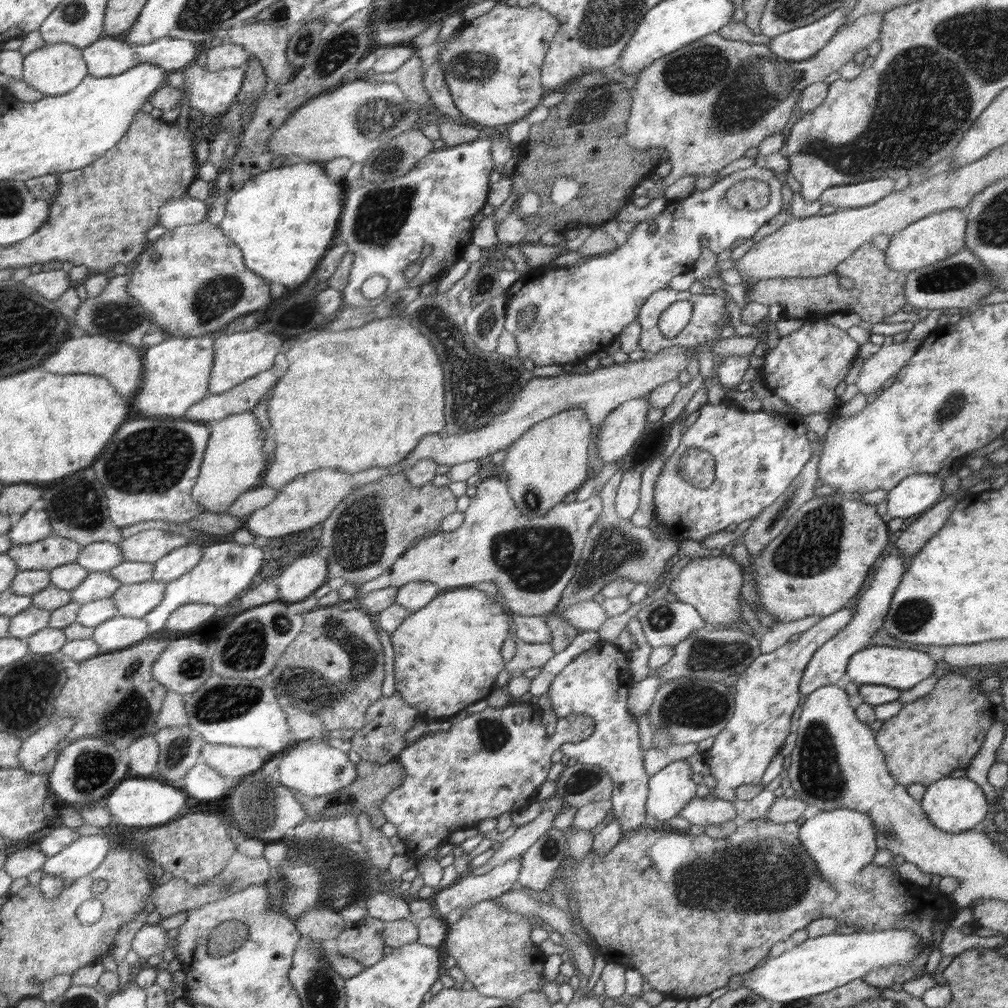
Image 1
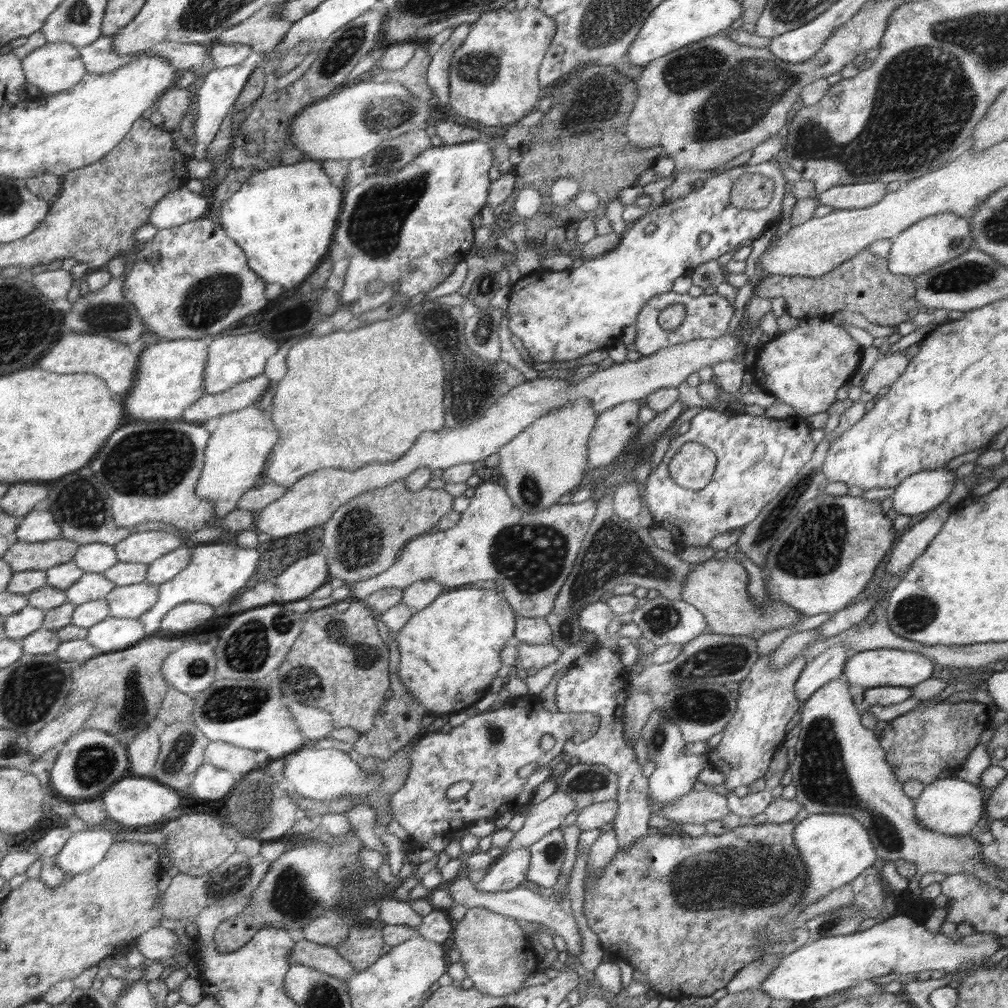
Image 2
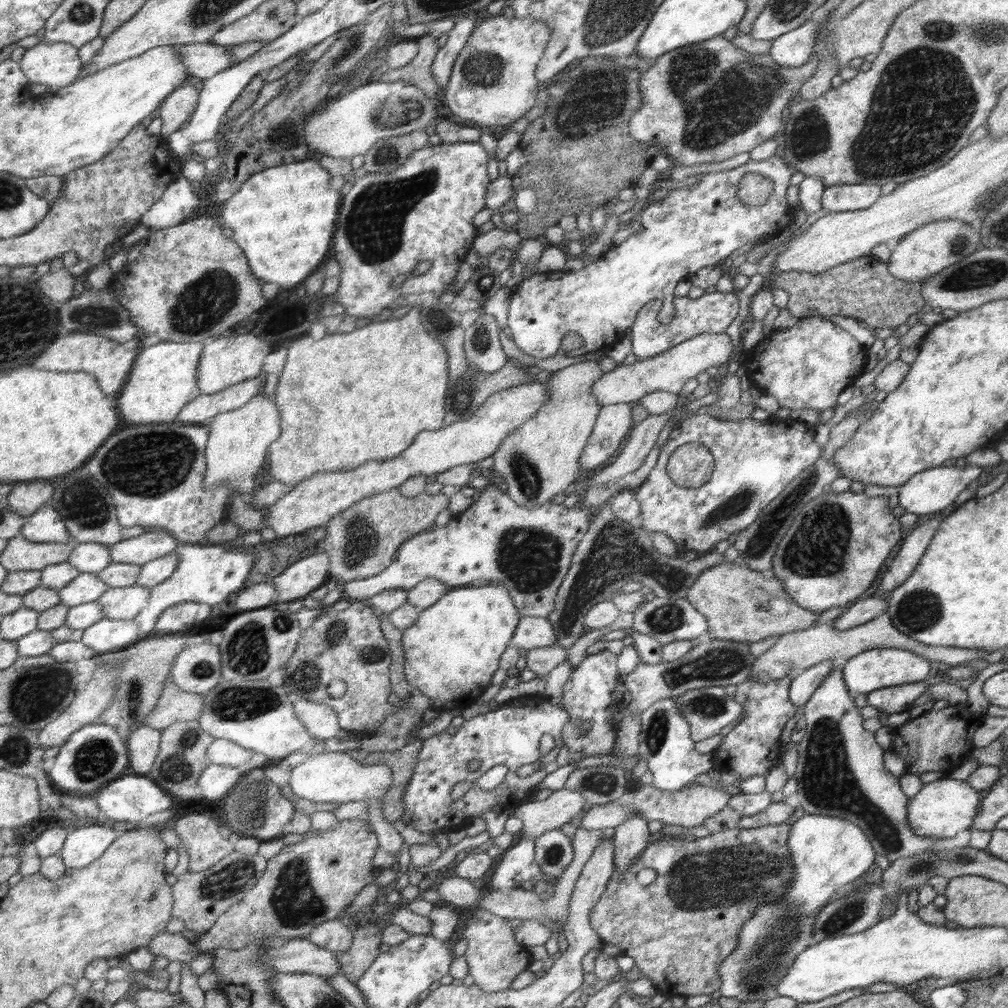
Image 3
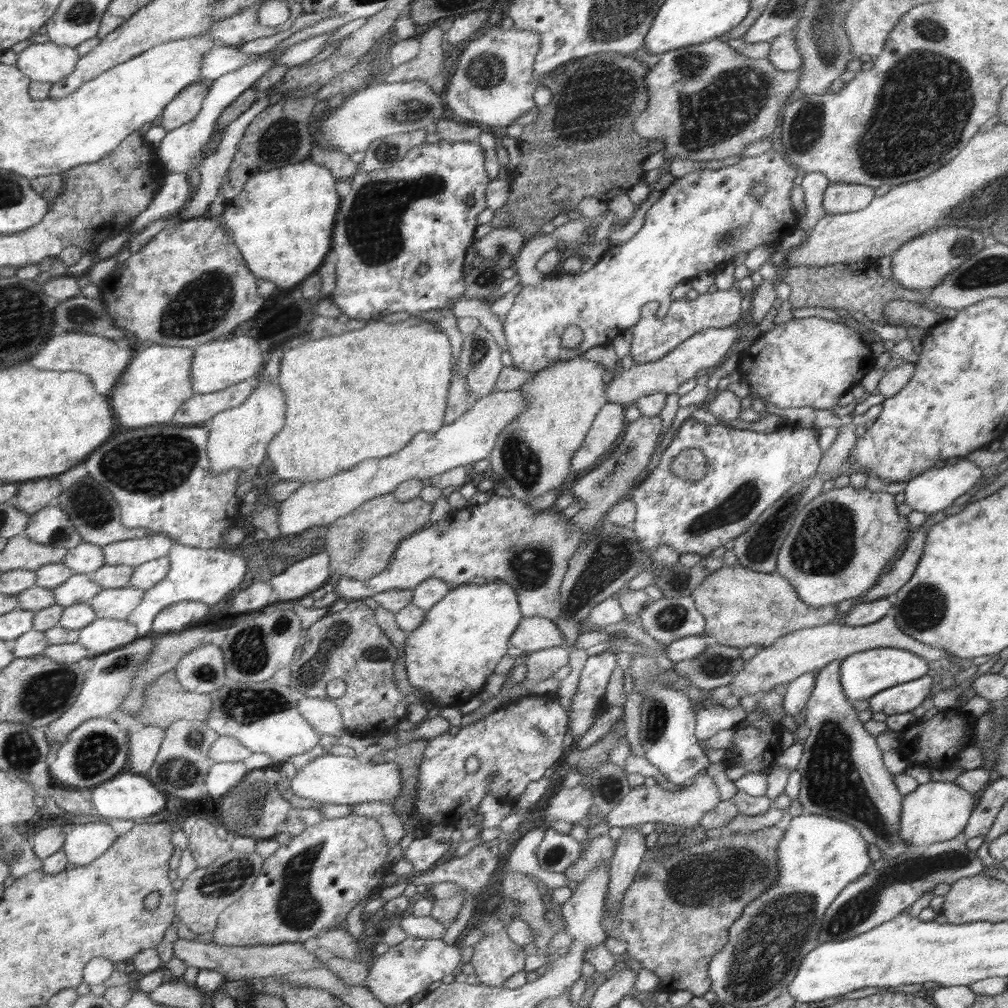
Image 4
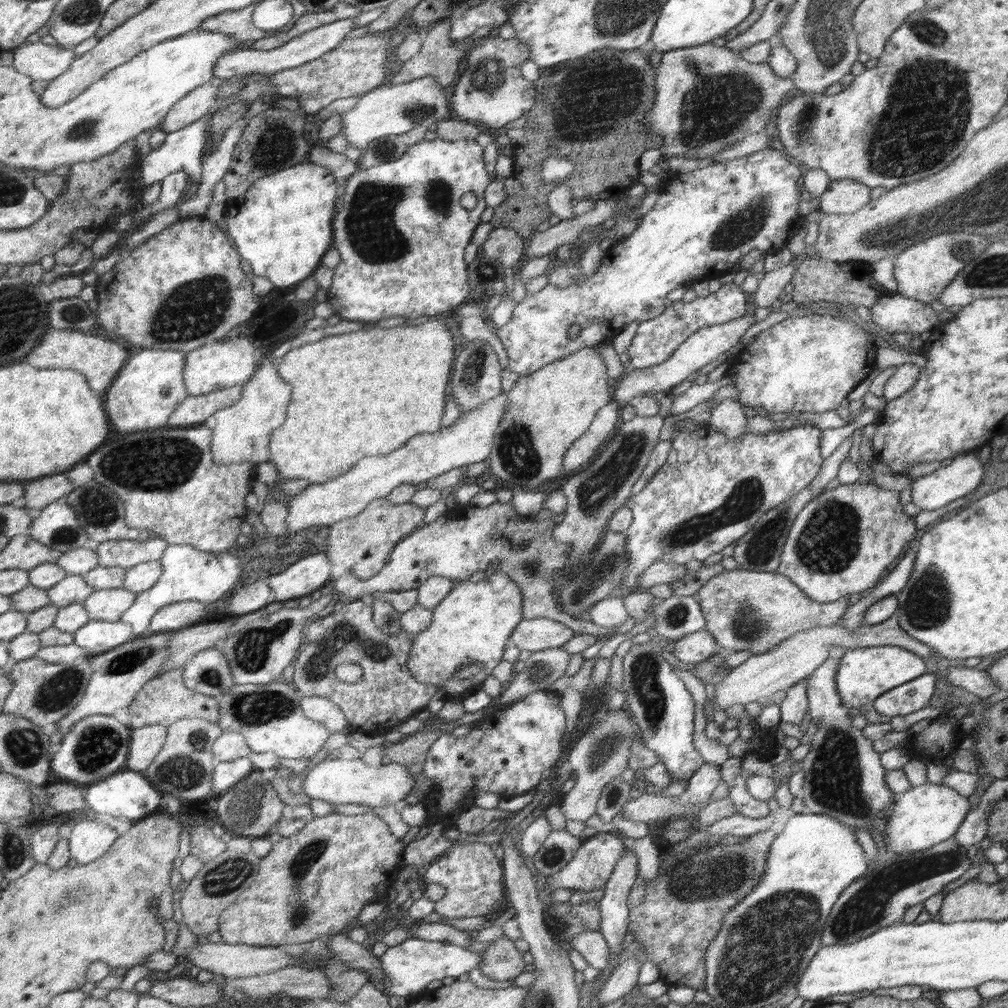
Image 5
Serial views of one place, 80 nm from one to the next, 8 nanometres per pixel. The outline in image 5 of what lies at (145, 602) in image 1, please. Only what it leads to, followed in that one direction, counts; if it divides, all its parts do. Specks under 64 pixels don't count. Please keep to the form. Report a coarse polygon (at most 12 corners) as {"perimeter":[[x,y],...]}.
{"perimeter":[[95,590],[83,602],[90,620],[118,622],[136,592]]}

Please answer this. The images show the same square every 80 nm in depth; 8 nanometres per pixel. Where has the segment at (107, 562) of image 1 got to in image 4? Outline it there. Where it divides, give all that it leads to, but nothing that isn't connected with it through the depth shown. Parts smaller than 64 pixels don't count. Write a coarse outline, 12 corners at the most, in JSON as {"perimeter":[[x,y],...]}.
{"perimeter":[[90,542],[68,550],[62,561],[73,574],[105,565],[102,546]]}

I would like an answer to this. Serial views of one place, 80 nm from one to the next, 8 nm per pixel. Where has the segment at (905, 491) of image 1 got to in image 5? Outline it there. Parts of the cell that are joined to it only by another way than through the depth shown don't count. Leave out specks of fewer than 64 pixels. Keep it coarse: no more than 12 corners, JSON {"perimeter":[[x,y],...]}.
{"perimeter":[[975,453],[910,484],[911,502],[936,510],[981,483]]}

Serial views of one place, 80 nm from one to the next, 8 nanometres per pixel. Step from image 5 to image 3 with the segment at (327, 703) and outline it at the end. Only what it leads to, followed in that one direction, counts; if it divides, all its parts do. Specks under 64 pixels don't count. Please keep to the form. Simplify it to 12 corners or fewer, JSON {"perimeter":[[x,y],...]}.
{"perimeter":[[298,698],[295,712],[319,743],[342,730],[328,705]]}

